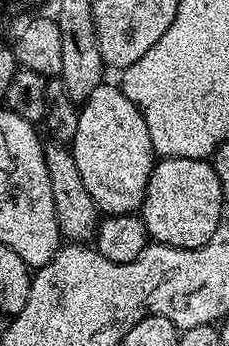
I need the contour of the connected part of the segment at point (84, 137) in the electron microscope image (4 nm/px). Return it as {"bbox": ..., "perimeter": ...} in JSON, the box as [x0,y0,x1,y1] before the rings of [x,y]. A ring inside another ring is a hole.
{"bbox":[72,82,156,216],"perimeter":[[[103,82],[81,105],[78,112],[76,138],[72,145],[76,158],[76,167],[80,170],[80,178],[84,178],[84,187],[92,194],[92,202],[99,213],[106,216],[129,216],[137,213],[146,197],[146,187],[156,163],[156,153],[152,146],[152,138],[148,134],[148,122],[144,122],[144,114],[138,105],[122,93],[121,87]]]}

